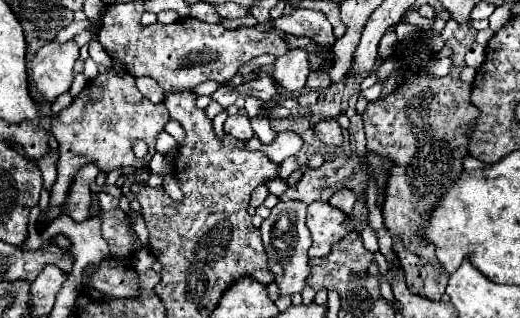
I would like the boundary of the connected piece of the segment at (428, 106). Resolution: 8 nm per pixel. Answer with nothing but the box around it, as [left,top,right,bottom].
[363,32,479,300]

